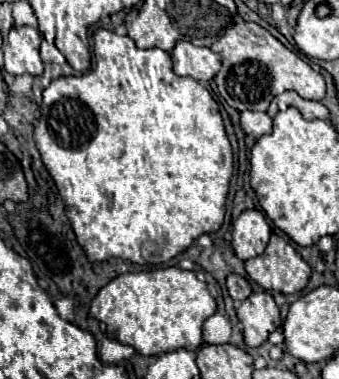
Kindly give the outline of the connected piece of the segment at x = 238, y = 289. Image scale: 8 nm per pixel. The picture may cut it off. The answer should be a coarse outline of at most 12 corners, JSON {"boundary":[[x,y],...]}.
{"boundary":[[227,276],[227,290],[235,302],[253,292],[243,276]]}

